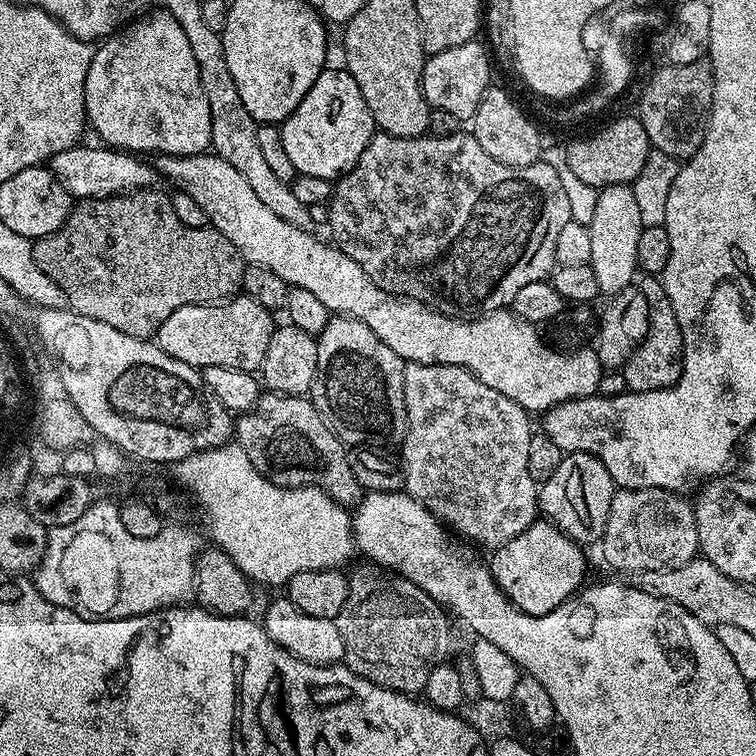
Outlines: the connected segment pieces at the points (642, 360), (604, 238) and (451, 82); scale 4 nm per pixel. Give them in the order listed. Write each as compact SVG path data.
M644 274L639 277L639 284L640 296L648 303L648 329L644 332L644 340L642 336L622 369L623 387L635 393L673 388L684 369L684 336L680 332L678 318L674 318L674 306L670 306L663 283L657 277Z
M626 184L599 189L597 205L594 206L593 218L587 228L591 243L590 263L594 278L598 278L601 293L615 294L625 291L629 287L627 284L632 279L633 283L638 276L638 238L645 228L635 191Z
M479 39L462 42L462 46L450 46L450 50L433 52L425 59L422 90L429 109L446 110L462 122L471 121L472 115L478 110L478 102L482 102L482 94L486 94L493 83L493 57L489 49L480 43Z

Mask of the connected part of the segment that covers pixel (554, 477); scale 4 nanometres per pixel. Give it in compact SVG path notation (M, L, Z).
M570 452L559 457L560 465L538 488L538 508L543 519L549 520L562 534L581 546L595 545L603 537L611 502L618 491L610 478L610 470L602 466L597 456L585 452Z

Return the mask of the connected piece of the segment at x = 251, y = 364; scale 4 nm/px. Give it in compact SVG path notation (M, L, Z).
M237 294L231 300L218 304L191 304L182 306L182 310L174 310L166 322L162 322L156 331L154 342L170 358L178 362L186 362L186 366L203 370L206 366L222 366L229 370L246 370L256 374L264 367L266 350L270 347L270 338L278 327L277 321L272 321L273 313L269 309L258 306L254 298Z

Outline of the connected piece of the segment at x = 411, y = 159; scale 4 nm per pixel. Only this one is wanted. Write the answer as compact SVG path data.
M461 130L449 136L425 134L410 138L377 131L376 135L372 137L370 146L366 146L366 150L362 152L362 158L358 158L354 170L350 170L335 181L332 199L327 203L330 210L328 228L333 236L331 239L335 247L341 248L347 256L354 258L354 262L358 262L358 266L362 266L364 273L379 288L394 296L403 296L405 300L416 300L420 304L426 304L444 316L479 318L489 312L507 309L514 302L514 294L518 294L518 290L523 290L530 282L549 279L557 263L555 246L558 234L561 233L562 226L566 226L568 220L572 219L570 200L564 189L563 175L560 172L556 173L554 165L544 163L527 164L521 168L506 166L490 158L490 154L486 154L486 150L478 146L478 142L468 130Z

